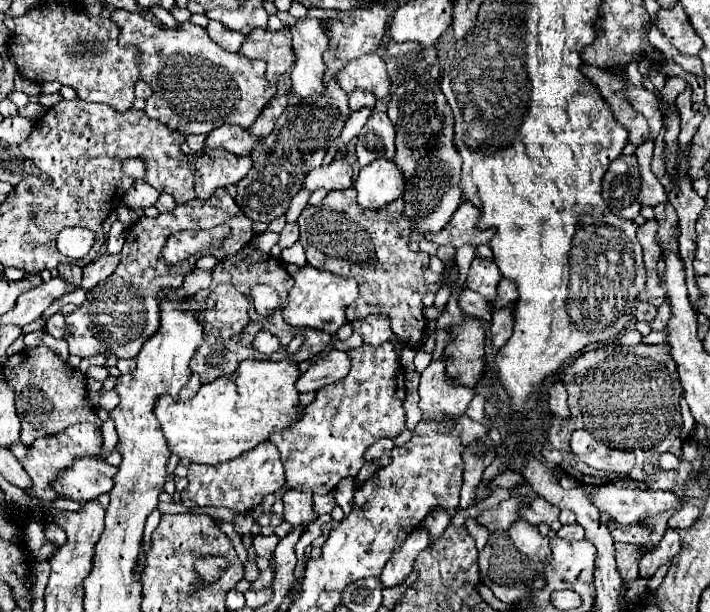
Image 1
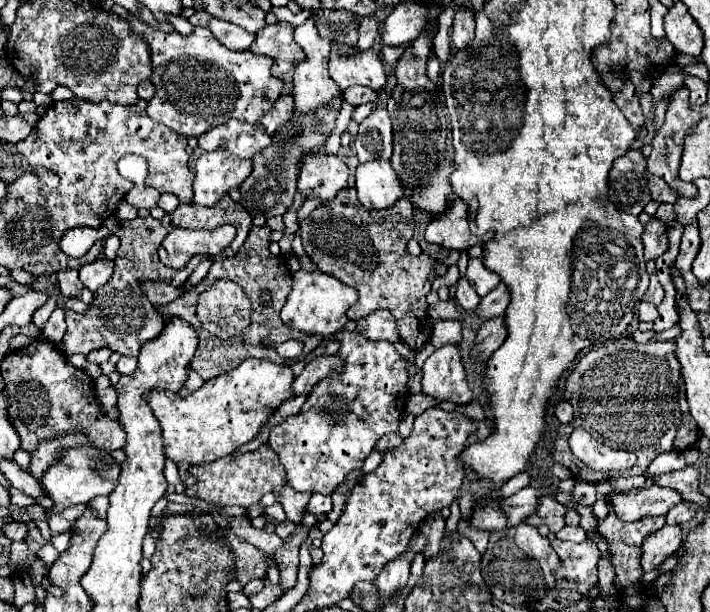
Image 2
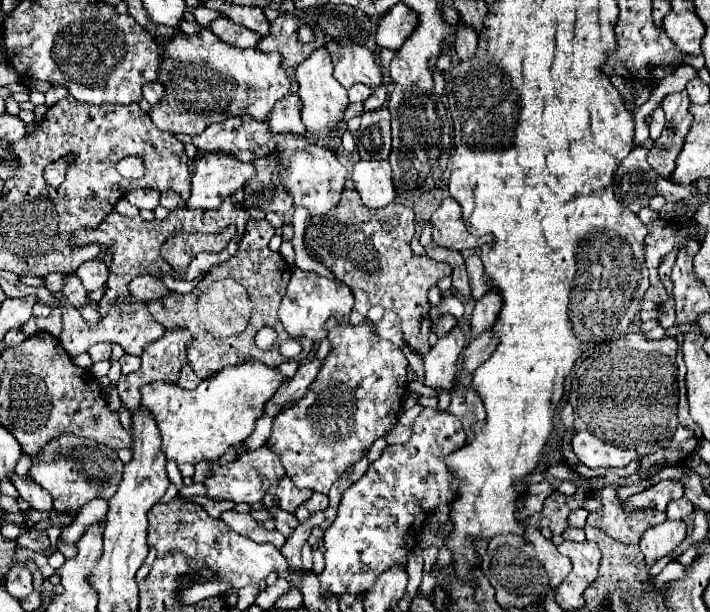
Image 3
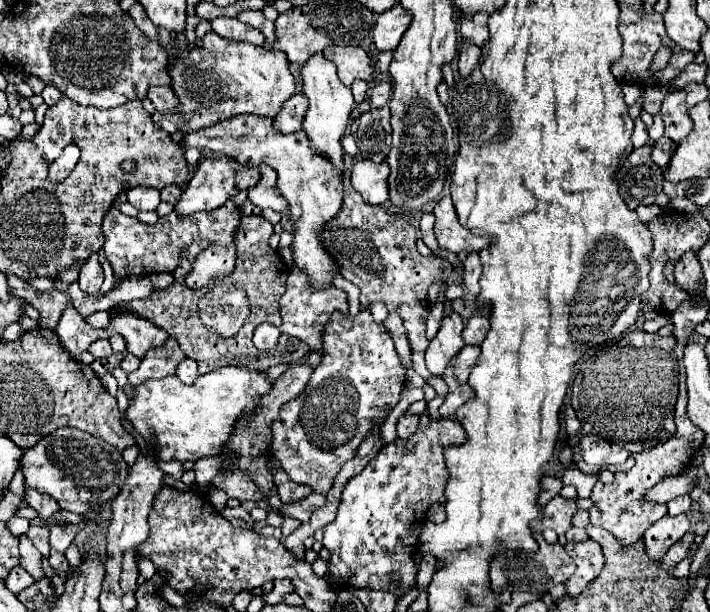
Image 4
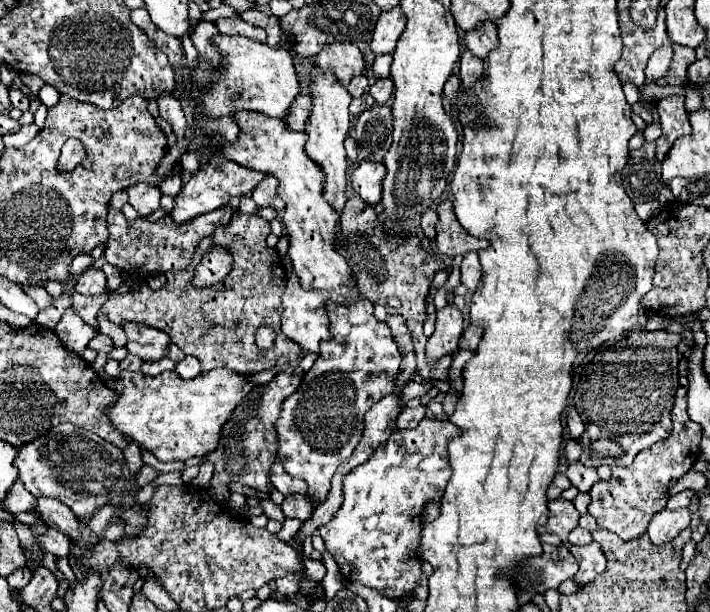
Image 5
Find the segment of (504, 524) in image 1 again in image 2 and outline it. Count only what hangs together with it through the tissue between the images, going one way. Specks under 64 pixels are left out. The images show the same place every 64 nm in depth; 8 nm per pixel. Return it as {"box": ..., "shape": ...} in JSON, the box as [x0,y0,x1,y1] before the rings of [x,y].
{"box":[500,486,542,528],"shape":[[[528,486],[528,488],[522,488],[514,496],[510,496],[510,498],[500,502],[500,508],[504,510],[504,514],[508,518],[508,528],[524,522],[526,516],[536,512],[536,504],[538,504],[540,494],[542,494],[540,488]]]}

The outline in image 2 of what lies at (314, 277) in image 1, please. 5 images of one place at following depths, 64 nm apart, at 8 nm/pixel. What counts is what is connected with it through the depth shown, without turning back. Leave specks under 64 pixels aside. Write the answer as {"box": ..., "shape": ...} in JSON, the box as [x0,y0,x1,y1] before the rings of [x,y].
{"box":[280,270,358,338],"shape":[[[298,270],[294,276],[294,286],[292,292],[288,294],[288,300],[280,312],[280,318],[284,320],[284,324],[288,324],[294,330],[300,332],[308,332],[308,334],[322,334],[326,338],[330,338],[334,332],[342,330],[344,324],[348,322],[346,318],[346,310],[358,300],[358,292],[356,288],[336,280],[330,274],[324,272],[306,272],[306,270]]]}

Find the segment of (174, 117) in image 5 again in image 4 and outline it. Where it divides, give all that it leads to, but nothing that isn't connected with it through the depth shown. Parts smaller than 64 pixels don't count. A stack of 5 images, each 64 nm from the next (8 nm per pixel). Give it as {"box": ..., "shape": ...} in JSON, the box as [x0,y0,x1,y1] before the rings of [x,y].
{"box":[148,86,176,112],"shape":[[[154,86],[154,88],[150,88],[148,98],[152,100],[152,104],[154,104],[156,110],[166,110],[168,112],[168,108],[176,106],[174,92],[168,86]]]}

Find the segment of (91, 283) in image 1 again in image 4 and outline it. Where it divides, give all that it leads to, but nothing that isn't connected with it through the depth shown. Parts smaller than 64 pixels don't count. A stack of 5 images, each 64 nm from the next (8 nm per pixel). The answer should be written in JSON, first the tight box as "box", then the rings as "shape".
{"box":[78,254,104,296],"shape":[[[94,254],[94,256],[90,256],[90,258],[82,264],[78,284],[80,284],[80,288],[82,288],[84,292],[96,296],[98,290],[100,290],[100,286],[102,286],[102,282],[104,282],[104,272],[102,272],[102,266],[100,266],[100,262],[98,262],[98,256]]]}

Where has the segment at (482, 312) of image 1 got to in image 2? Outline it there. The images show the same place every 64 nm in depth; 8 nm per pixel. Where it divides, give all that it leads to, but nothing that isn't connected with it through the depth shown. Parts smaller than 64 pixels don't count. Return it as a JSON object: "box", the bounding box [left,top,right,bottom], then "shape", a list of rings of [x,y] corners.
{"box":[456,278,480,312],"shape":[[[466,278],[458,280],[458,290],[456,290],[456,302],[462,310],[470,310],[474,312],[476,306],[480,304],[480,296],[476,296],[476,292],[470,288],[470,284],[466,282]]]}

